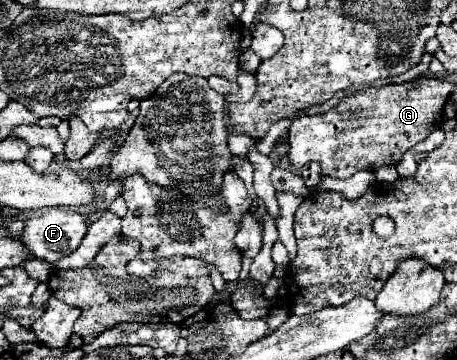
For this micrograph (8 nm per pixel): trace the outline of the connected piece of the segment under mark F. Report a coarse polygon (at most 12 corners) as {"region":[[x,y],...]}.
{"region":[[54,207],[26,221],[22,241],[54,263],[78,249],[88,221]]}

